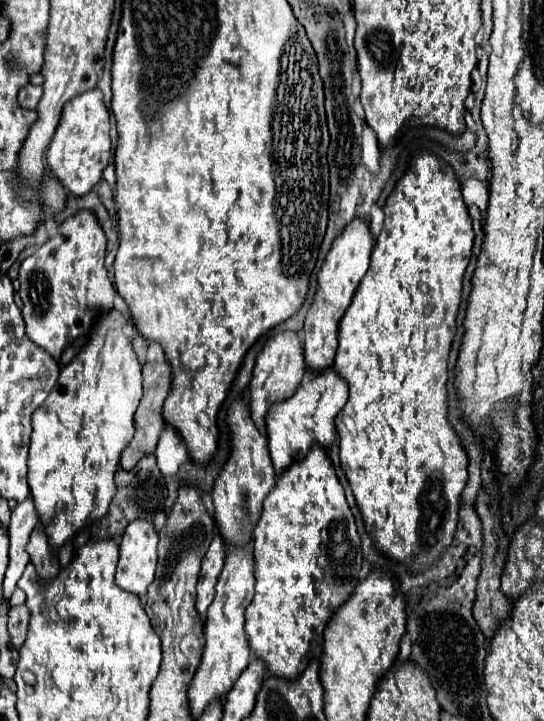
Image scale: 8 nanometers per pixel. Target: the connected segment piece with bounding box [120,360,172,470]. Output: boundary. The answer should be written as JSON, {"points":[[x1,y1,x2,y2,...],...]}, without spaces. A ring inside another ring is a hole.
{"points":[[162,360,162,362,146,362,142,374,144,374,144,396,142,396,142,402,140,402,140,406,136,410,136,416,134,416,136,432,134,432,134,438,130,440,130,444,126,446,126,450,120,456,120,466,124,470,132,470,142,456,152,454,156,450,156,444,158,444,158,438,160,438,160,432,162,432,162,426,164,426,162,406,164,406,164,400,166,400,166,396,170,392,170,378,172,378,170,364,166,360]]}

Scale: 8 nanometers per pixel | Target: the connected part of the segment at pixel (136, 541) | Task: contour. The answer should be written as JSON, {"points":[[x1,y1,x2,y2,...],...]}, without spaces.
{"points":[[132,520,122,534,116,584,122,590,146,596,156,570,158,532,150,520]]}

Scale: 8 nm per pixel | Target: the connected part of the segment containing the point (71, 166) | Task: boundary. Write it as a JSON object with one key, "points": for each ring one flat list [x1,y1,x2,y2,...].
{"points":[[98,88,82,92,64,104,60,124,46,150,46,164,68,192,84,196,100,182,102,170,110,162,110,128,110,112]]}

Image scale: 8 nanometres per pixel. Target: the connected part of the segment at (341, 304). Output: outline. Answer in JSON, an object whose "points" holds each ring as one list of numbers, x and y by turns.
{"points":[[354,218,340,236,332,242,326,260,318,272,318,290,314,294,314,302,308,310,308,316,304,320,302,338,304,338,304,356,308,368,314,372,320,372,322,368,328,368,334,364,334,354,338,348,338,322,344,316,348,304,352,302,352,296,362,280,362,276,368,270,370,254,374,248,374,238,370,232,370,224,364,218]]}

